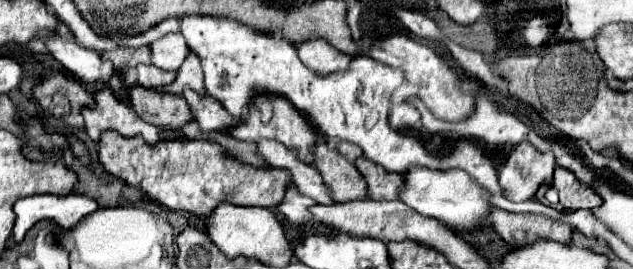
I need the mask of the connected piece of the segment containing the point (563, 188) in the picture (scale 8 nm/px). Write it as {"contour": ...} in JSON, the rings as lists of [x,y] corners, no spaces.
{"contour":[[[558,167],[554,171],[554,179],[550,185],[542,185],[536,193],[540,203],[548,203],[548,193],[556,193],[556,209],[558,211],[576,211],[576,209],[594,209],[602,205],[600,195],[584,183],[580,183],[568,169]]]}

